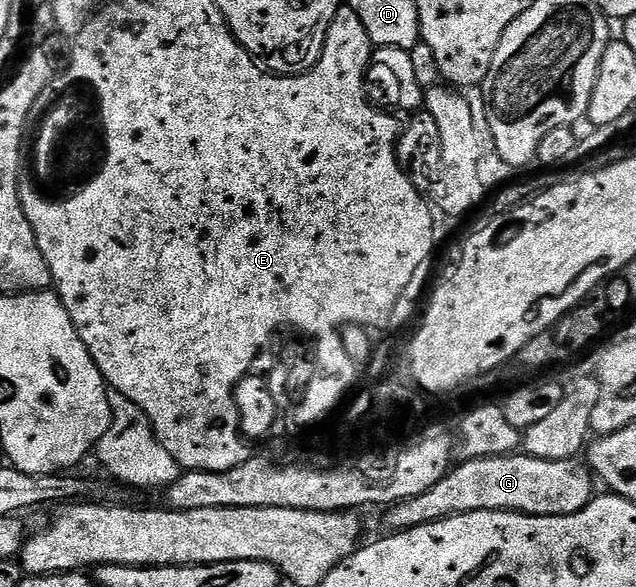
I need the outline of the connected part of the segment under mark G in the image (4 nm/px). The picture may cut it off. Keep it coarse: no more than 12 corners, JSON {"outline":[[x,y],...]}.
{"outline":[[580,459],[458,463],[384,509],[400,534],[464,512],[566,516],[595,495]]}

